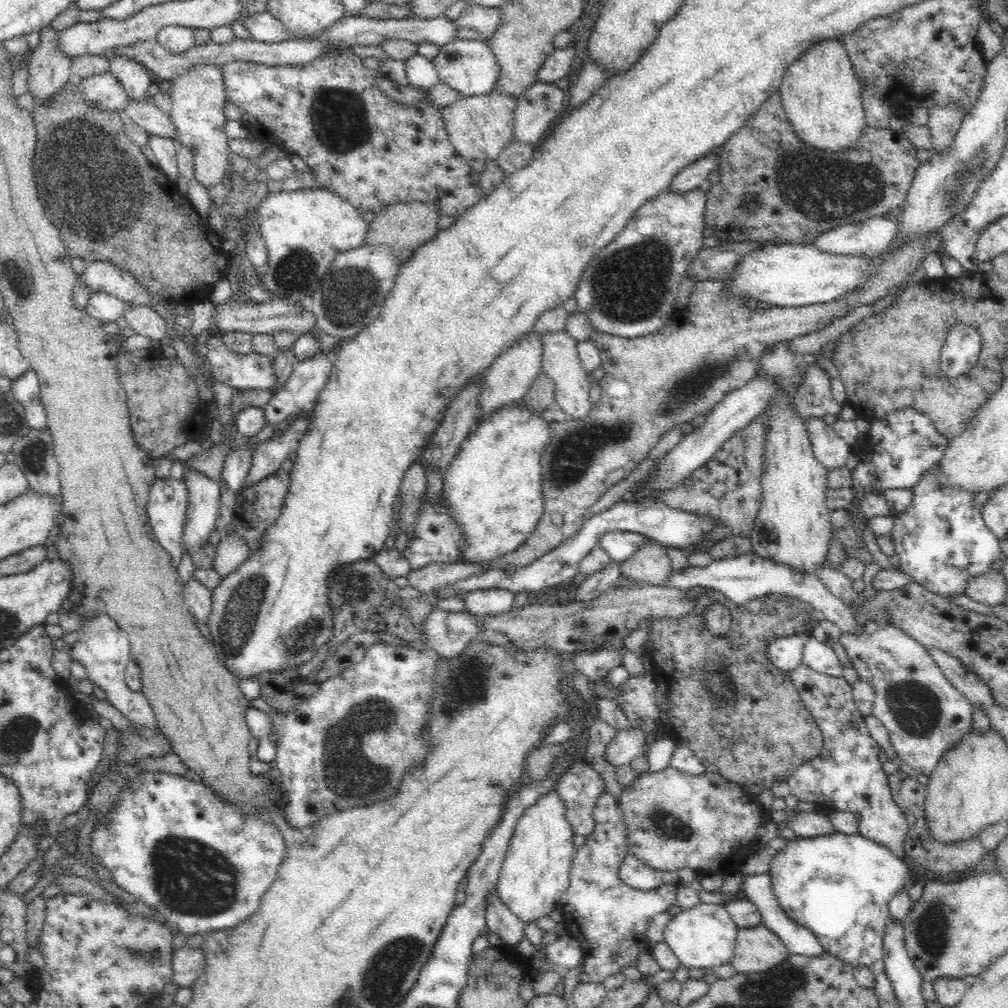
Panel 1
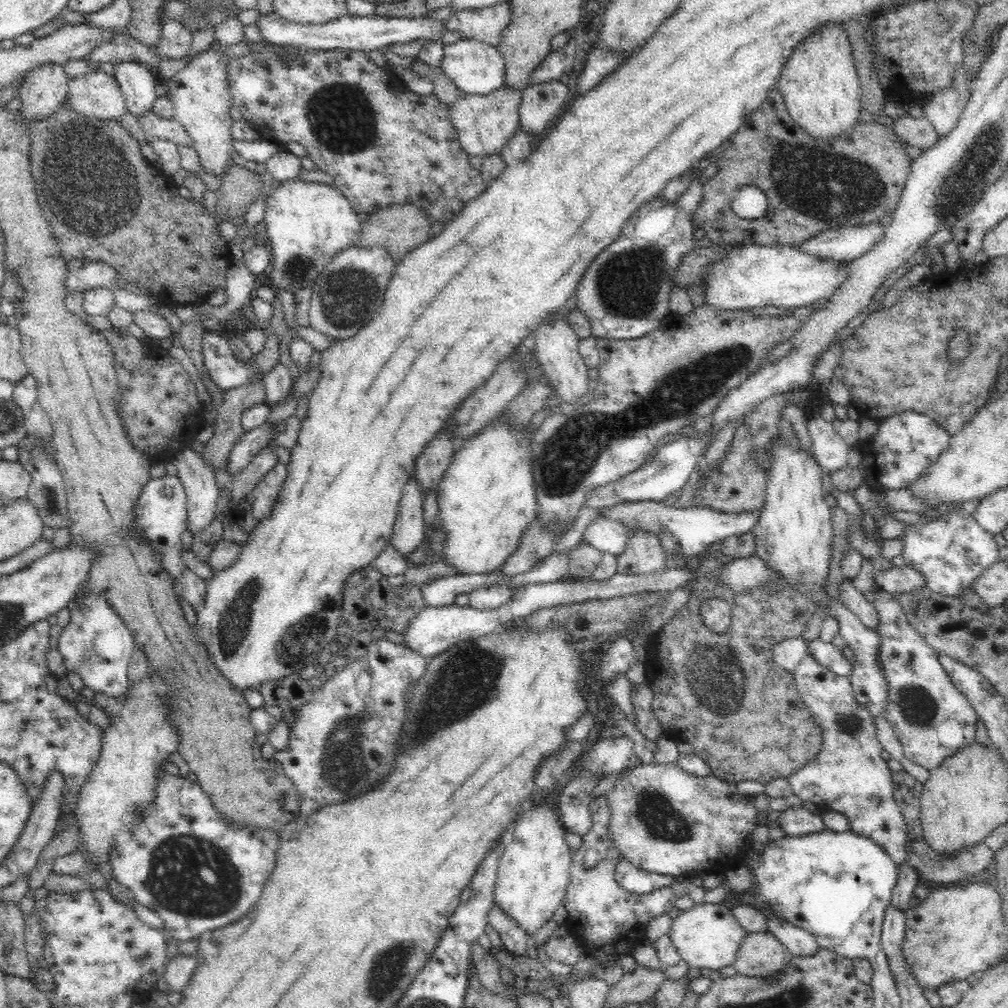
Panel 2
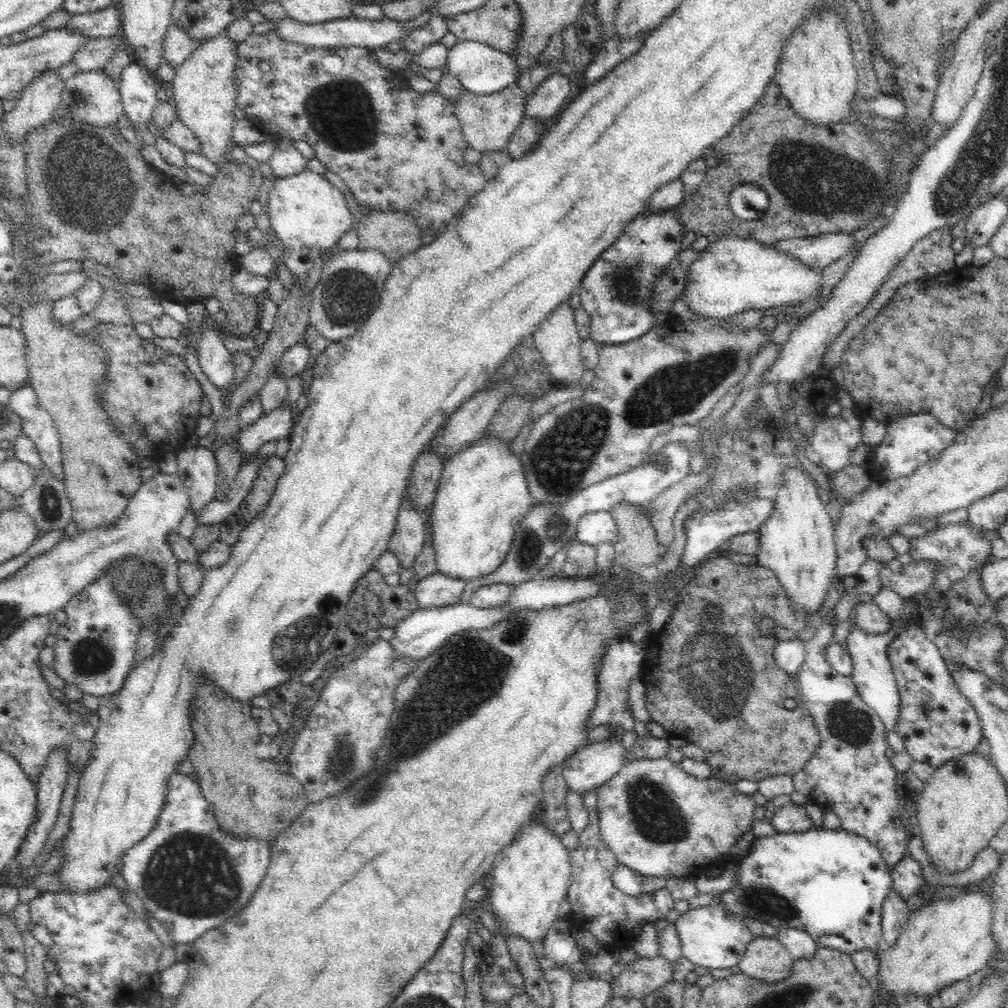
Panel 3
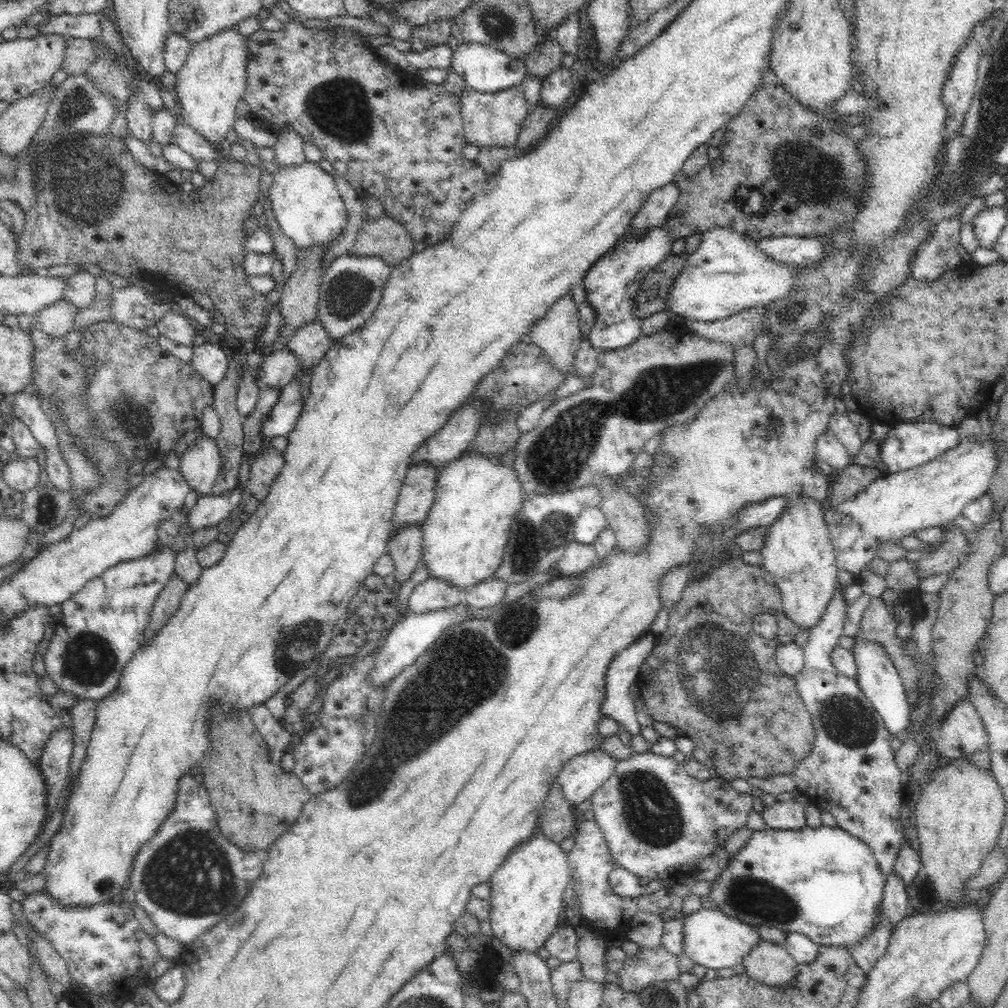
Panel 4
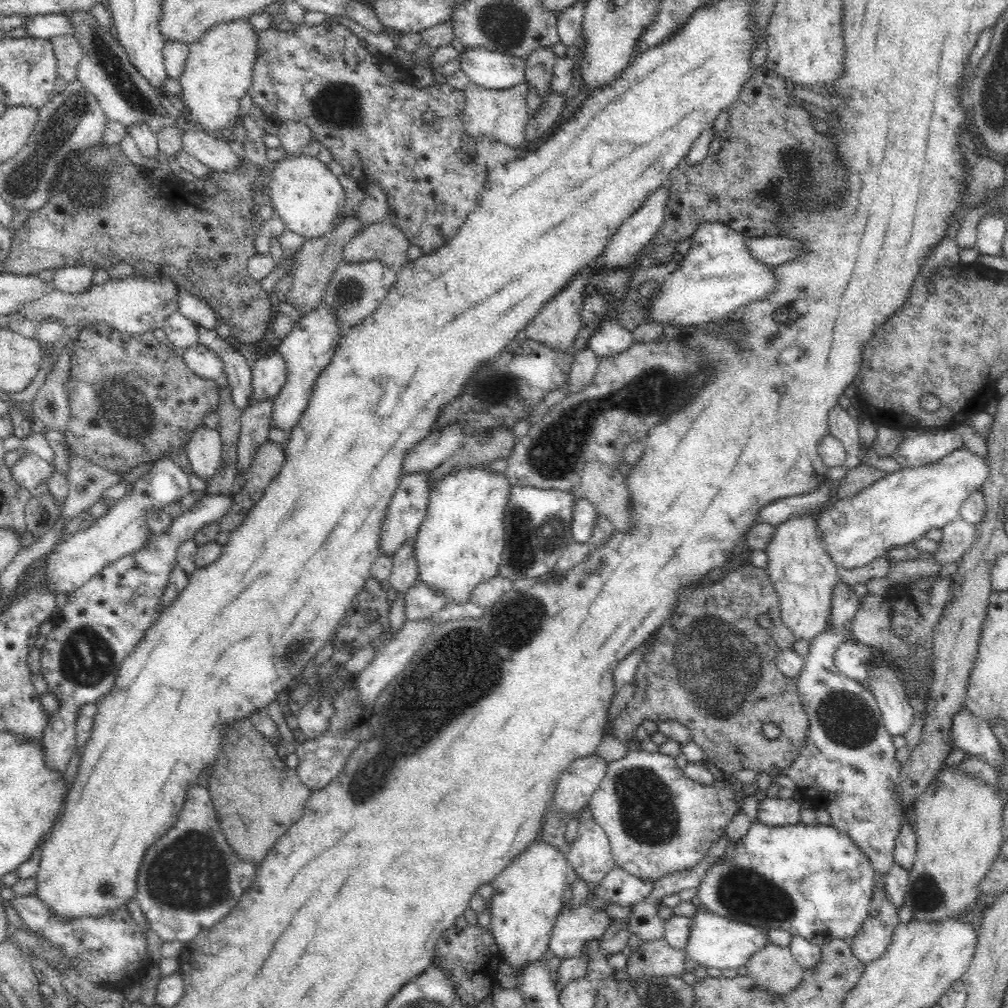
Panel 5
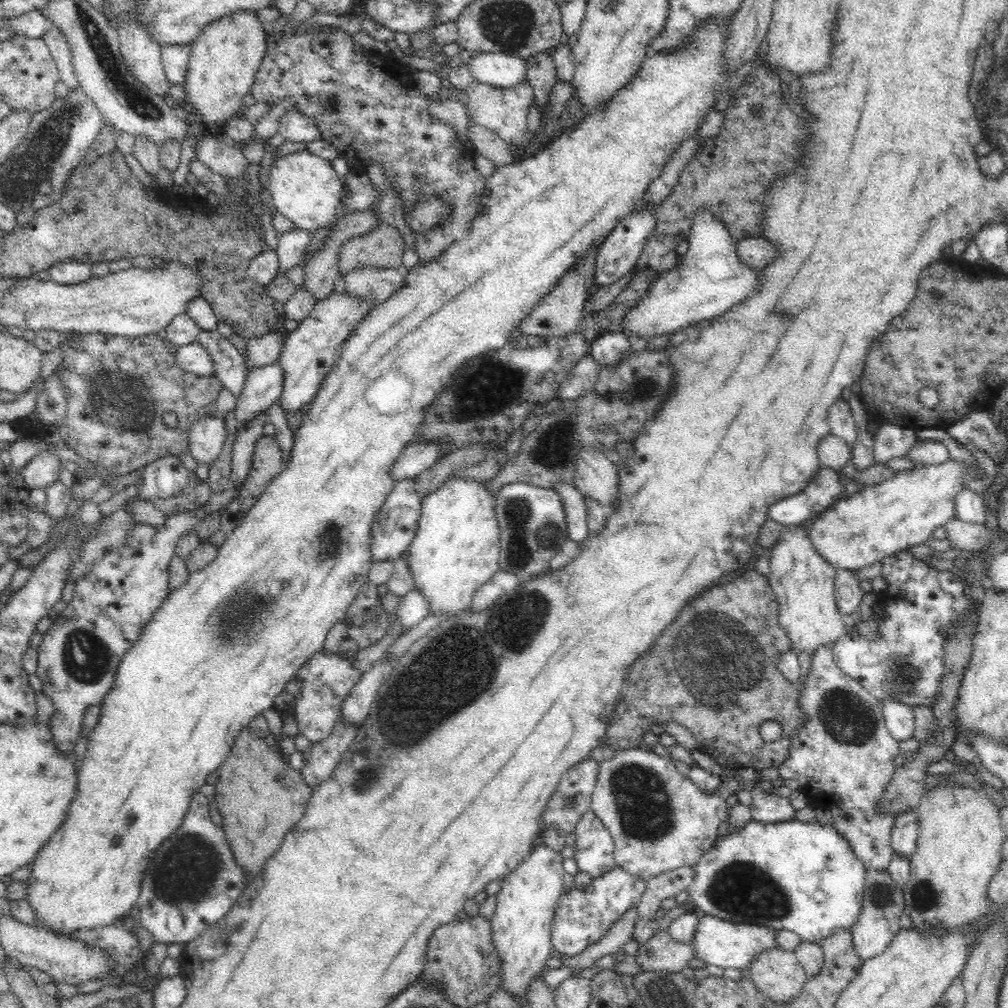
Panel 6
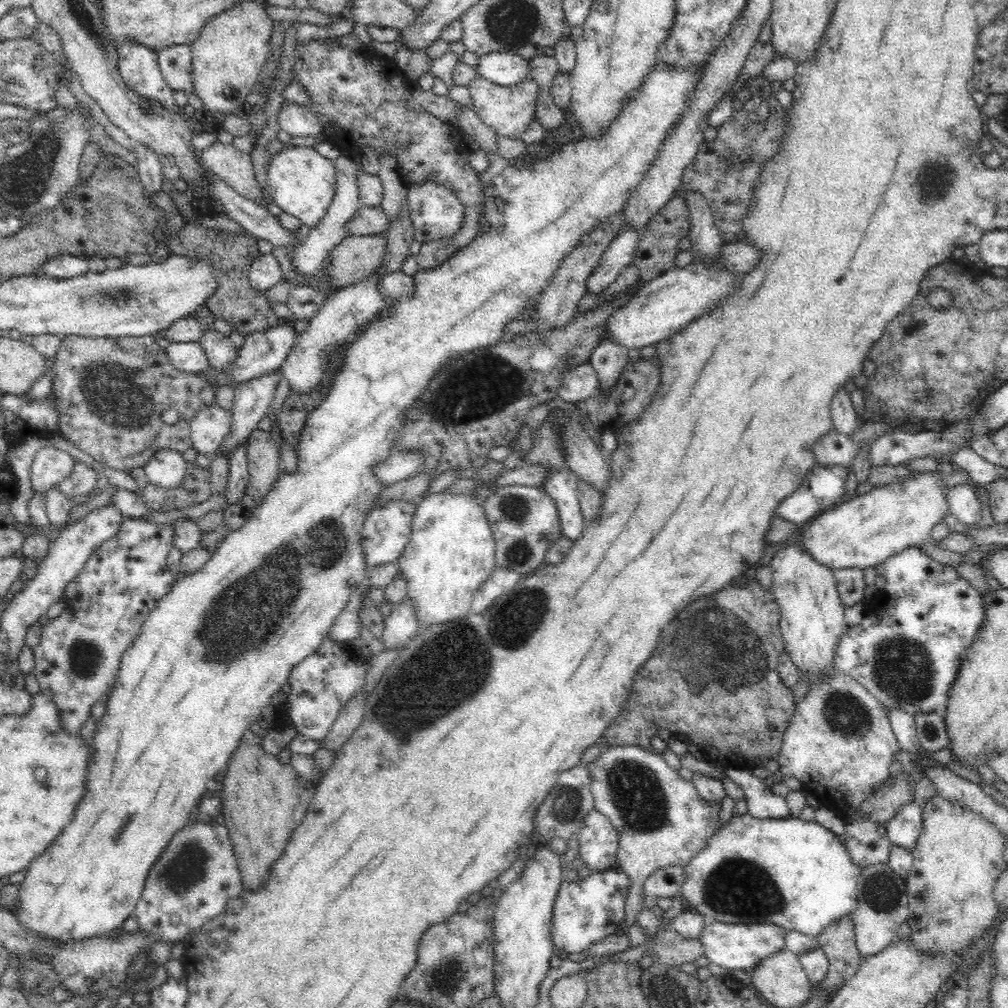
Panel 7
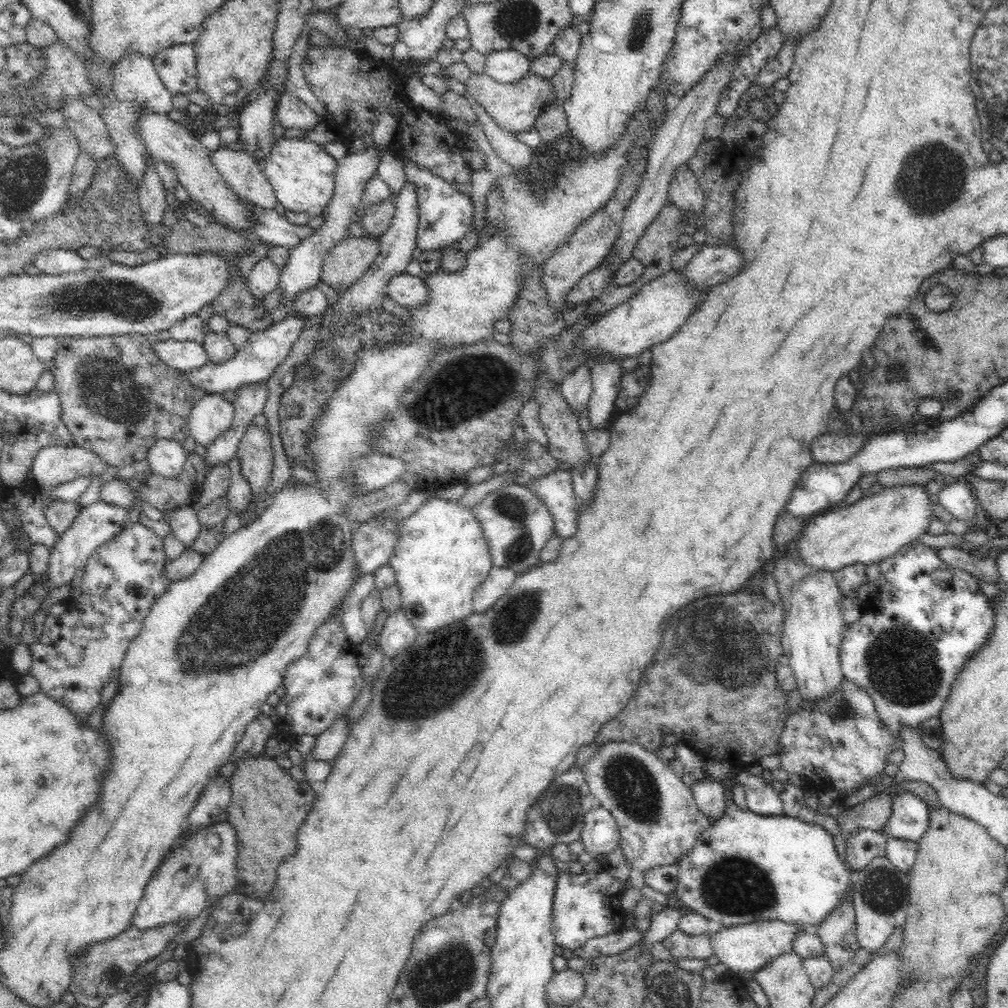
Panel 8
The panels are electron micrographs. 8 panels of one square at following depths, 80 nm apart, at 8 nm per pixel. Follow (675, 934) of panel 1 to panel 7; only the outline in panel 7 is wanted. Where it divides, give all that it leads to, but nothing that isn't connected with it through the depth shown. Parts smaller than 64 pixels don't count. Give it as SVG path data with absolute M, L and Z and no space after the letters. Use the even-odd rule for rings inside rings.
M707 919L698 939L704 948L704 956L712 962L725 969L743 970L750 972L760 960L766 956L784 950L784 934L788 930L772 923L762 924L728 924L719 920Z

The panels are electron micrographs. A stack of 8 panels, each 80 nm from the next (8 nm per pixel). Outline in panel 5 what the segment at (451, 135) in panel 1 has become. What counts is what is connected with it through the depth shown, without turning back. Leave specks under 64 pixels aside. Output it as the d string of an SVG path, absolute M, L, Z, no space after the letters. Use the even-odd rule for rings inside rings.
M469 83L464 92L466 103L461 114L464 130L470 137L476 140L488 137L516 148L523 144L524 128L530 118L526 103L526 94L529 92L527 83L504 90L487 90Z

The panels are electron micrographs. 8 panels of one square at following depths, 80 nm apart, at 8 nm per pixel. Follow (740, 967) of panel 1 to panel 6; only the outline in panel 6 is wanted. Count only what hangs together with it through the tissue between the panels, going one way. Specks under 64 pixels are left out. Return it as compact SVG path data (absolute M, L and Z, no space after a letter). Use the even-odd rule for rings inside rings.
M778 946L754 956L747 968L757 989L776 1003L788 1003L798 996L808 975L794 952Z

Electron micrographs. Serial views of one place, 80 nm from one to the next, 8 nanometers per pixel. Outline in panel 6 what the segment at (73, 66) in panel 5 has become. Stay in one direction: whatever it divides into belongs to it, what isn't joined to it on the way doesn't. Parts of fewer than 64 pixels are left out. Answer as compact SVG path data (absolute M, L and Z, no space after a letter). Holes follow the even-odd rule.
M54 27L46 32L41 40L50 49L50 53L59 71L59 81L66 84L70 90L76 89L79 83L72 64L74 55L72 55L70 45L68 45L68 41L66 41L66 37L62 34L62 31L58 27Z

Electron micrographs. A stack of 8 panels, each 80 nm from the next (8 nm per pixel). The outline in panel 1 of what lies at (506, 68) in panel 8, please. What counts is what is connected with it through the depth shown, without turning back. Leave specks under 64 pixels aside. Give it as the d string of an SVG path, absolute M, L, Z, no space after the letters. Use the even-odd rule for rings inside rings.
M456 39L439 48L439 54L431 61L436 68L440 82L448 84L462 97L480 96L495 89L500 75L500 68L488 45L481 40Z

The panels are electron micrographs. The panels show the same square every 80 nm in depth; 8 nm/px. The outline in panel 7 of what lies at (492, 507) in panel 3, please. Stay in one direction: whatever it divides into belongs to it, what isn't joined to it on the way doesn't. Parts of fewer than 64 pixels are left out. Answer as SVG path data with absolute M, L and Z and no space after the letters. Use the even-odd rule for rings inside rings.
M444 490L439 493L428 492L417 502L417 509L412 517L412 538L406 544L402 556L398 558L402 576L408 580L408 596L415 606L419 624L440 624L466 616L473 604L475 593L487 578L496 570L496 541L490 529L484 500L474 493L456 493Z

